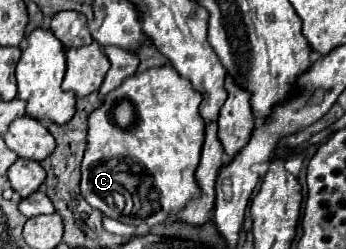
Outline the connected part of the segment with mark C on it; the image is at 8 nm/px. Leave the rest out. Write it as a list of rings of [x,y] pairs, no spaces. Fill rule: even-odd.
[[[160,66],[160,68],[148,68],[140,74],[134,74],[130,78],[126,78],[126,82],[122,82],[122,86],[118,86],[118,90],[112,90],[110,94],[106,94],[106,98],[102,100],[102,106],[98,110],[94,110],[94,114],[90,114],[88,118],[88,144],[86,144],[86,154],[82,158],[82,182],[80,182],[80,194],[82,198],[96,210],[100,210],[104,216],[108,218],[114,218],[114,220],[120,220],[124,224],[134,224],[138,228],[144,228],[144,230],[150,230],[154,226],[162,226],[170,216],[174,216],[192,196],[198,194],[198,184],[196,184],[196,178],[194,178],[194,170],[200,162],[200,150],[202,150],[202,142],[204,142],[204,120],[200,118],[198,114],[198,106],[202,102],[202,94],[196,92],[190,82],[186,82],[186,78],[182,78],[172,66]],[[122,100],[128,100],[132,106],[134,106],[134,124],[128,126],[128,128],[120,128],[114,120],[114,108],[122,102]]]

